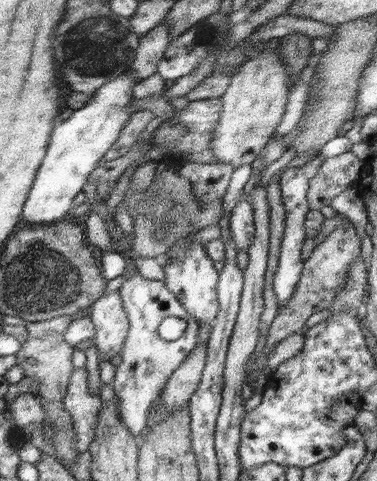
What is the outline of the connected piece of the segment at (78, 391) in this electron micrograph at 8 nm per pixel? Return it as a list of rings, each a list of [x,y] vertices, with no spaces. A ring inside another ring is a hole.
[[[74,368],[64,397],[65,411],[72,417],[74,442],[79,453],[93,441],[101,409],[101,398],[89,393],[86,368]]]

